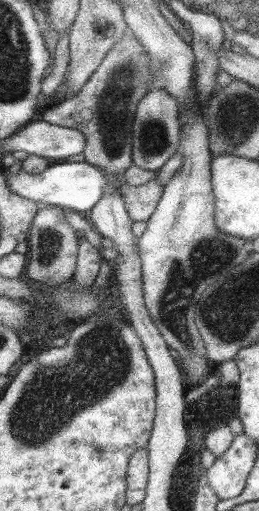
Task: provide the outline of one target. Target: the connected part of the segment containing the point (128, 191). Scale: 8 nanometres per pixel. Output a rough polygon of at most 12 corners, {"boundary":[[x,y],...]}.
{"boundary":[[151,180],[124,185],[123,195],[136,222],[147,222],[164,184]]}

